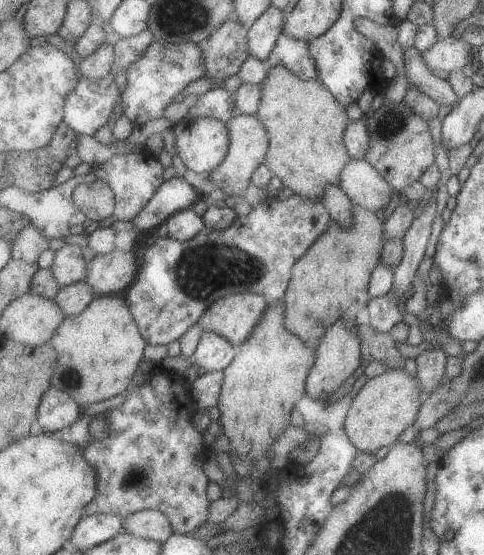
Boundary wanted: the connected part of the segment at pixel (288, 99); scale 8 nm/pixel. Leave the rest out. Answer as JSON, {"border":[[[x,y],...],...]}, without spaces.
{"border":[[[285,65],[270,69],[268,79],[263,83],[263,93],[265,95],[258,115],[271,133],[270,154],[266,164],[281,179],[284,186],[312,202],[321,202],[326,186],[340,183],[342,170],[351,159],[345,144],[345,127],[349,123],[345,109],[318,78],[303,79]]]}

